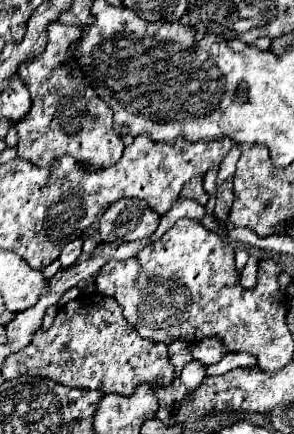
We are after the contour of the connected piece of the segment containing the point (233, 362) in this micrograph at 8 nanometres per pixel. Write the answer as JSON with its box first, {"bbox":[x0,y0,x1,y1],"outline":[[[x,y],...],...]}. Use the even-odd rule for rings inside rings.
{"bbox":[206,353,257,376],"outline":[[[227,353],[217,364],[206,366],[208,376],[222,375],[236,368],[252,367],[257,365],[257,359],[250,353]]]}

